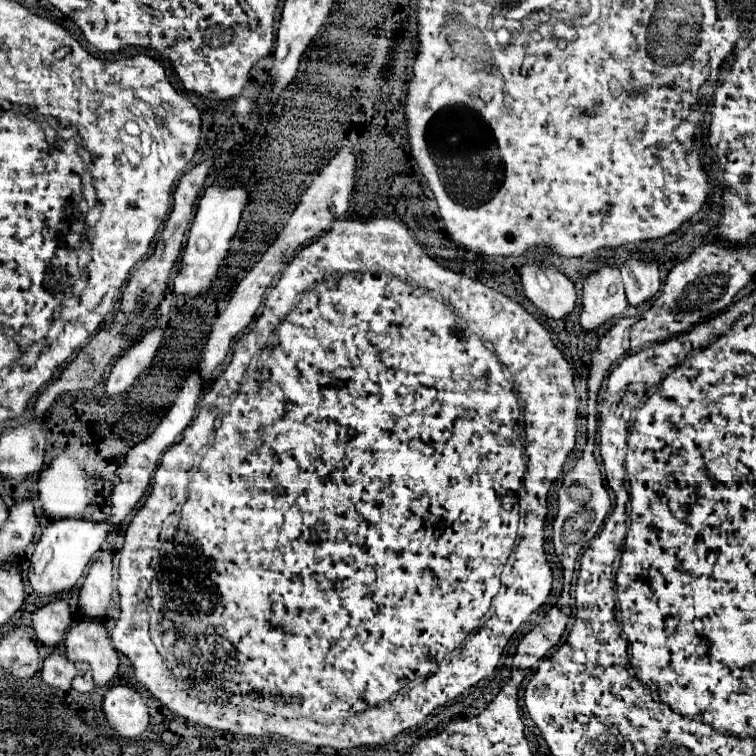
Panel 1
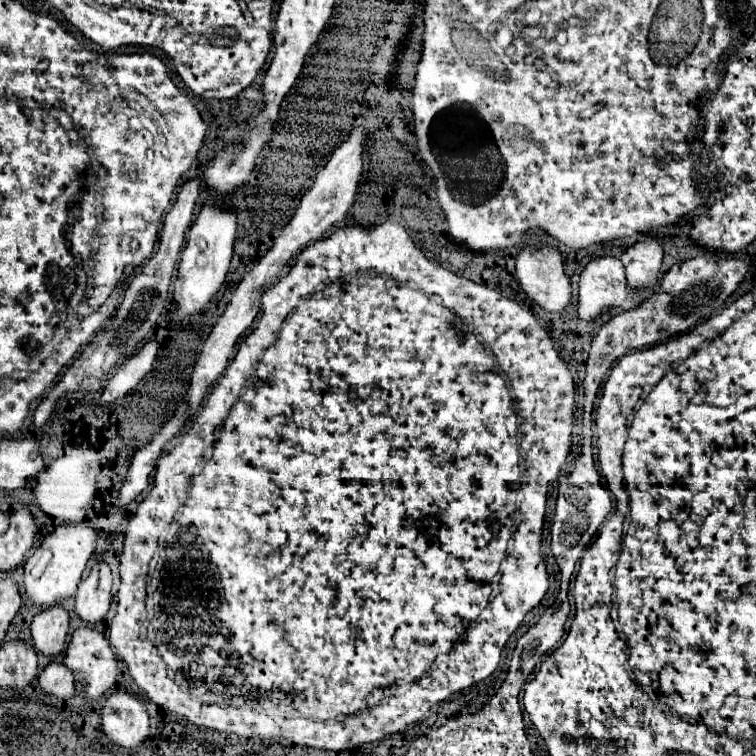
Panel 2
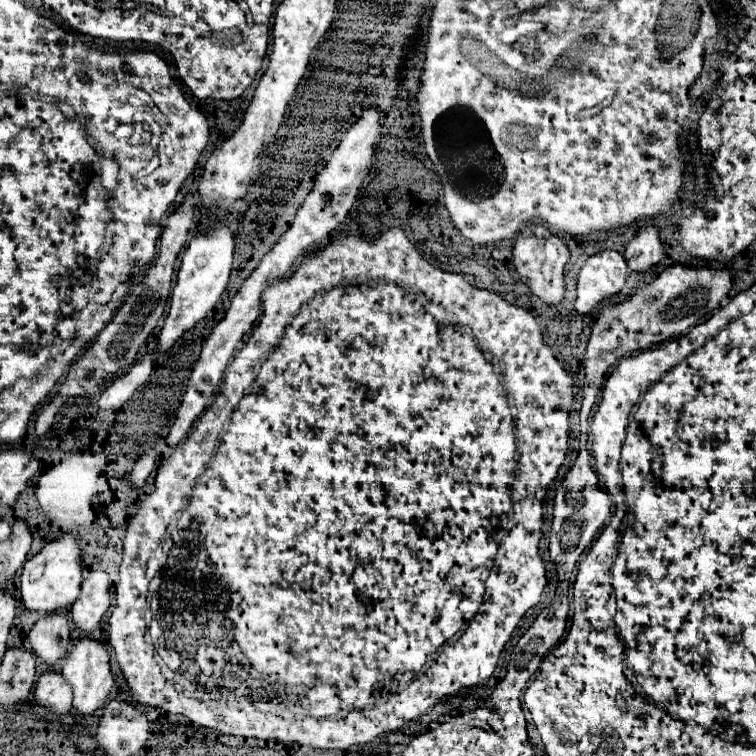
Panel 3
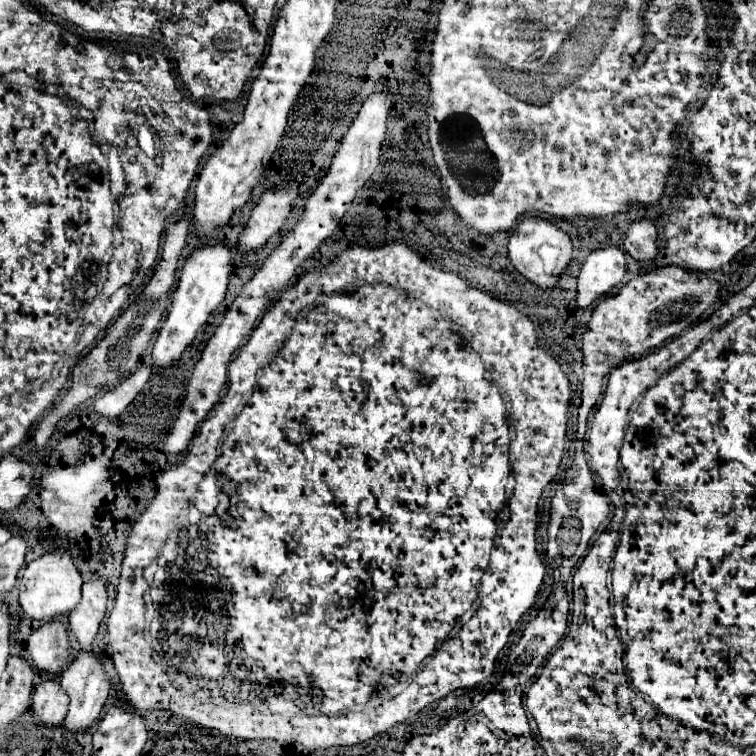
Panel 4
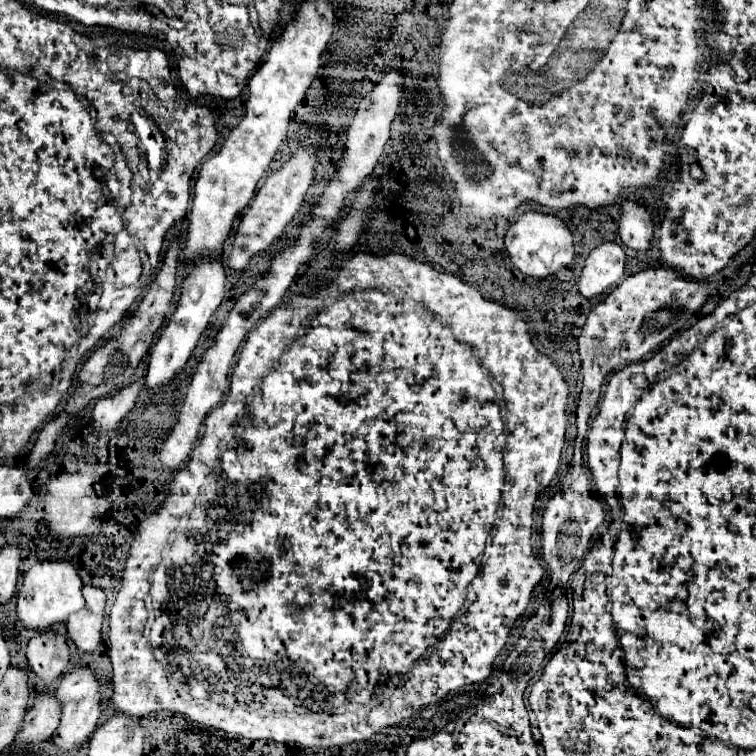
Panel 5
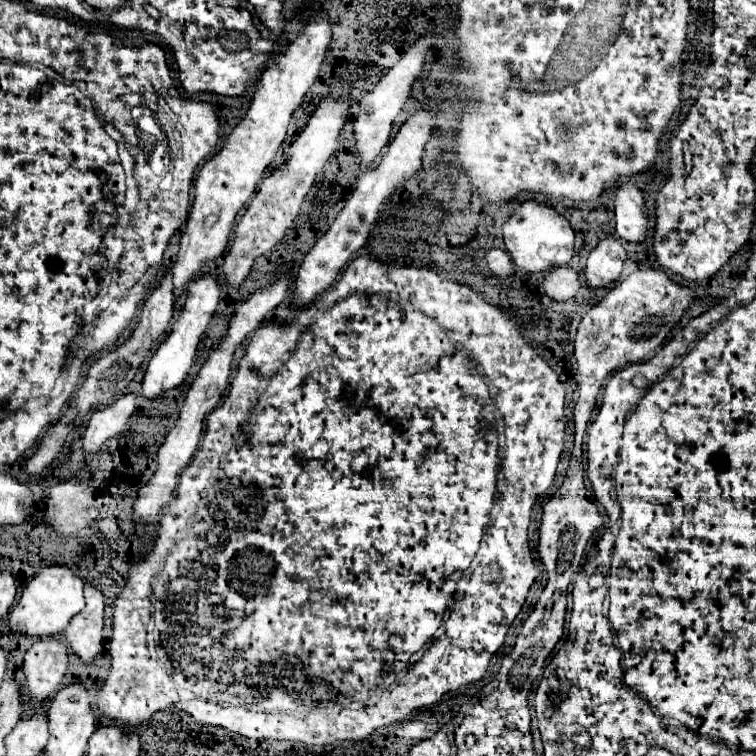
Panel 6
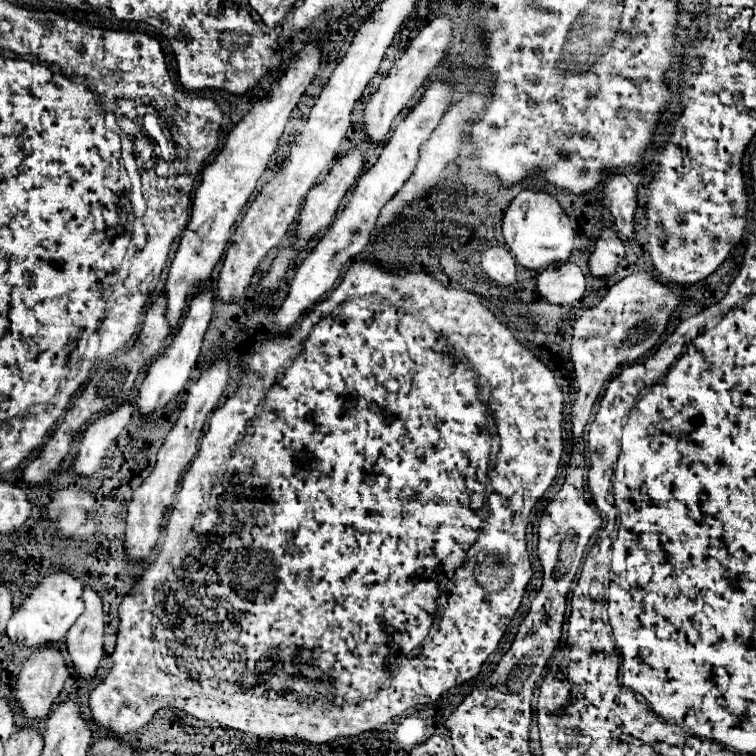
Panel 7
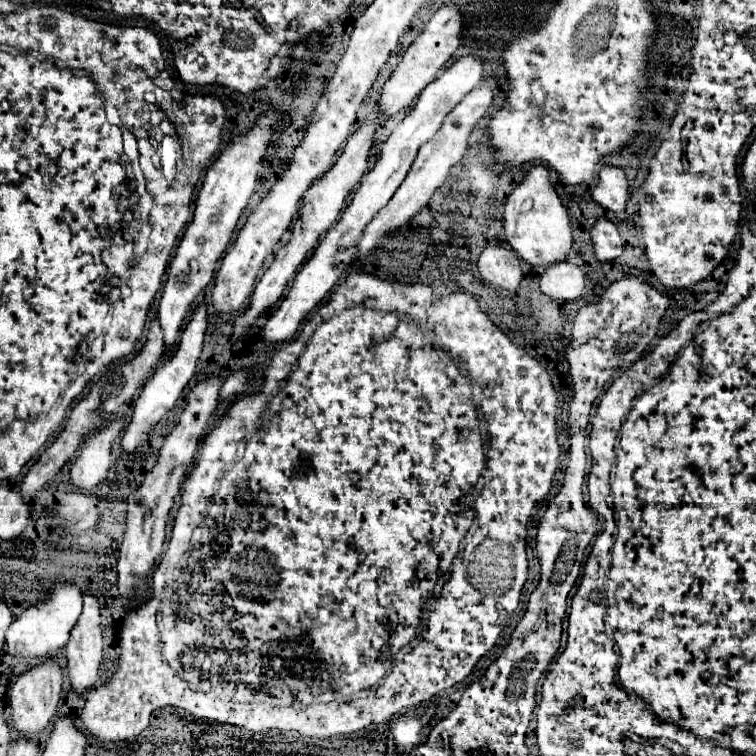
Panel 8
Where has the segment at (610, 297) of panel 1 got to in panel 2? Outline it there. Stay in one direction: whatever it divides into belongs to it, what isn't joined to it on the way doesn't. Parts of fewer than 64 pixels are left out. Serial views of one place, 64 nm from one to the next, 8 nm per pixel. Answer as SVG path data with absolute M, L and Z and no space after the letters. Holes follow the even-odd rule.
M616 256L594 258L580 274L578 316L582 320L594 320L604 310L622 306L626 292L622 260Z

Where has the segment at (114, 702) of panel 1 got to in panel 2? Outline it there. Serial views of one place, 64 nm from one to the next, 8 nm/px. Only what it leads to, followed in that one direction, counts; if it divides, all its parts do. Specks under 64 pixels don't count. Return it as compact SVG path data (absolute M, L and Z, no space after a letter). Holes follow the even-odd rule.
M112 694L100 718L104 736L120 750L134 750L150 736L148 712L144 704L130 694Z

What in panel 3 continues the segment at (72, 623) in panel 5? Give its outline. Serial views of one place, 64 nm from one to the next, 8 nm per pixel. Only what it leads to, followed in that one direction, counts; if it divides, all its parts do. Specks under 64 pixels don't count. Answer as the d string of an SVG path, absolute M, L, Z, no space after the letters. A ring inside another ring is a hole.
M98 572L84 578L80 600L76 600L70 608L72 622L84 636L92 636L106 614L110 606L108 588L110 588L110 582L106 574Z

